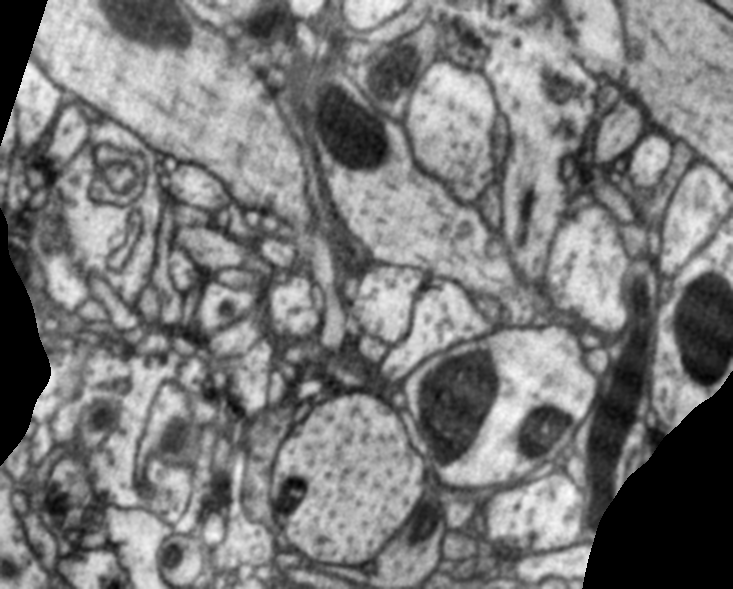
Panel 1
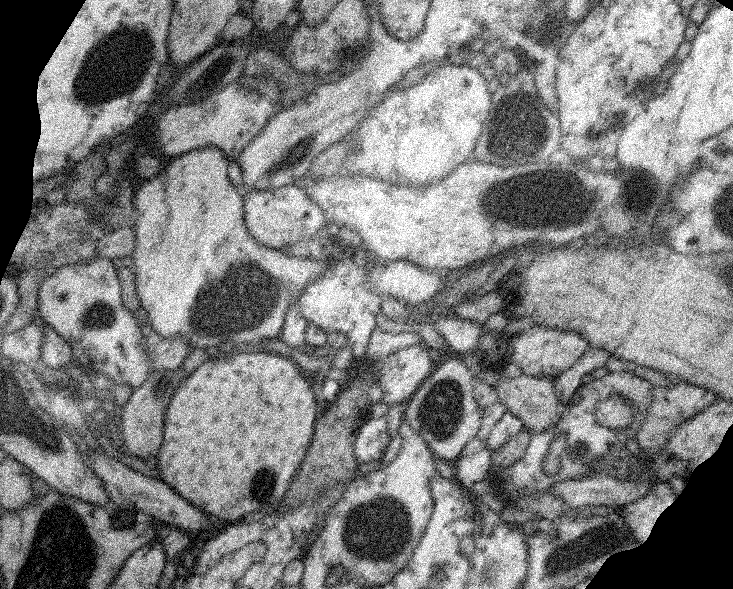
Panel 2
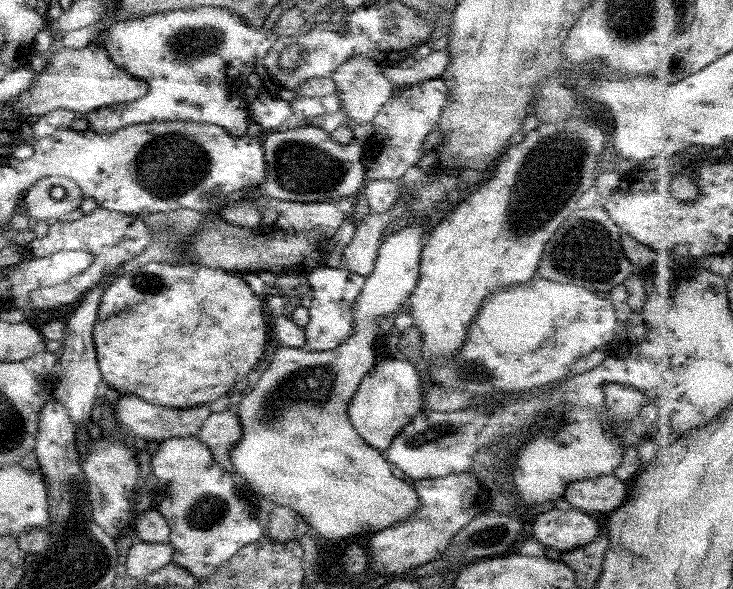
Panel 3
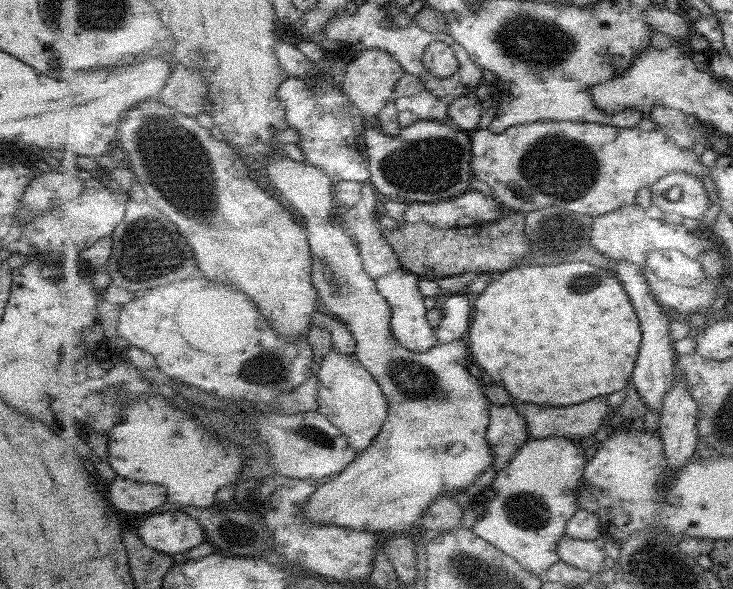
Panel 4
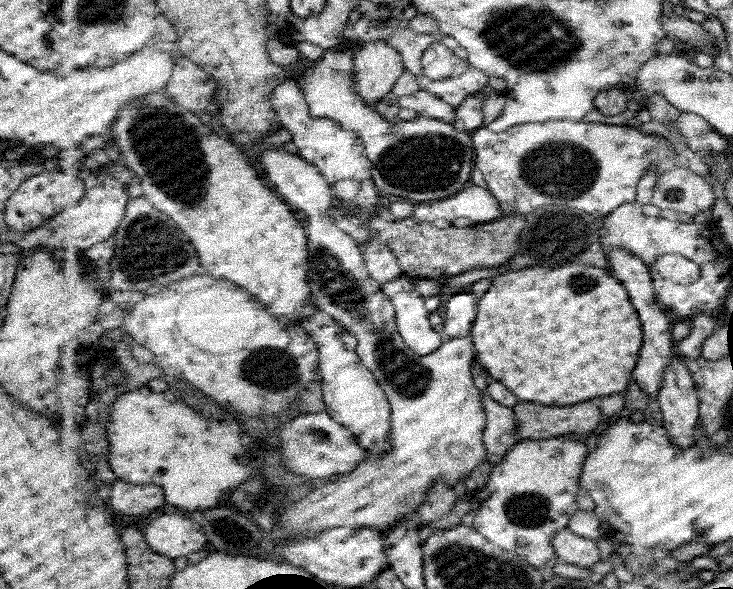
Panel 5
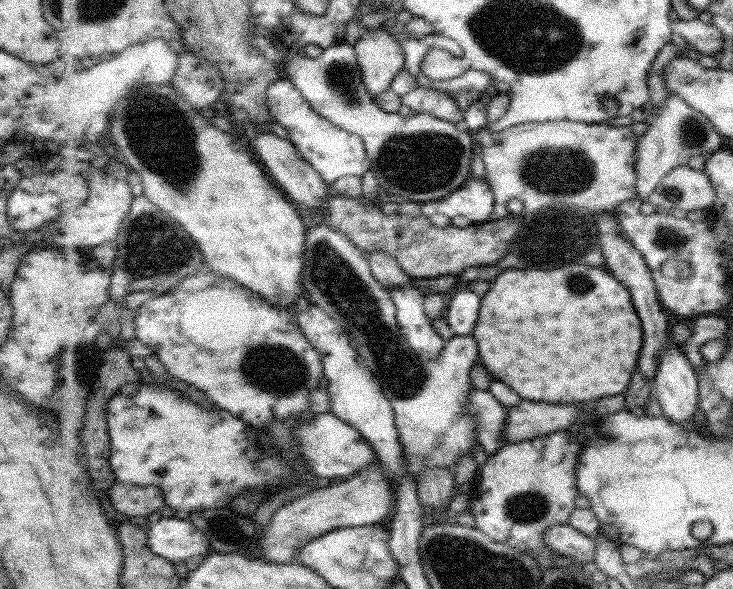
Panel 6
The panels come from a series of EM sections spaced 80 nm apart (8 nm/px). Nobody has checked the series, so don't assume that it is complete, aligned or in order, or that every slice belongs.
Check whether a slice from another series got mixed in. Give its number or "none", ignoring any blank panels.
none

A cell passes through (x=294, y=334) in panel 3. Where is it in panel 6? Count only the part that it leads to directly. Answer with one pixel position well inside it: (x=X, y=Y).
(x=464, y=313)

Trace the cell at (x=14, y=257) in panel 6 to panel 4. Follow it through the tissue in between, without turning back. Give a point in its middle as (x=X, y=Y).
(x=0, y=277)

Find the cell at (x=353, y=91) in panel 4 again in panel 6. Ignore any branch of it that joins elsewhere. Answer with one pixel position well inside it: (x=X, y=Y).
(x=381, y=56)

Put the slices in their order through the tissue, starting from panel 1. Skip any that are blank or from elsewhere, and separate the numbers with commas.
1, 2, 3, 4, 5, 6

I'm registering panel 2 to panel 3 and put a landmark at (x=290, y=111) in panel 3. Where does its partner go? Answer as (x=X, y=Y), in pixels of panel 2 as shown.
(x=484, y=455)

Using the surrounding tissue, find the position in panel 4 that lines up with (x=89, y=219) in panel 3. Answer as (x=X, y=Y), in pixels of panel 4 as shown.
(x=643, y=219)

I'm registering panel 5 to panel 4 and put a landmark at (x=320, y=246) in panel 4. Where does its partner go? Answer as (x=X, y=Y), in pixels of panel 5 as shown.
(x=320, y=246)

